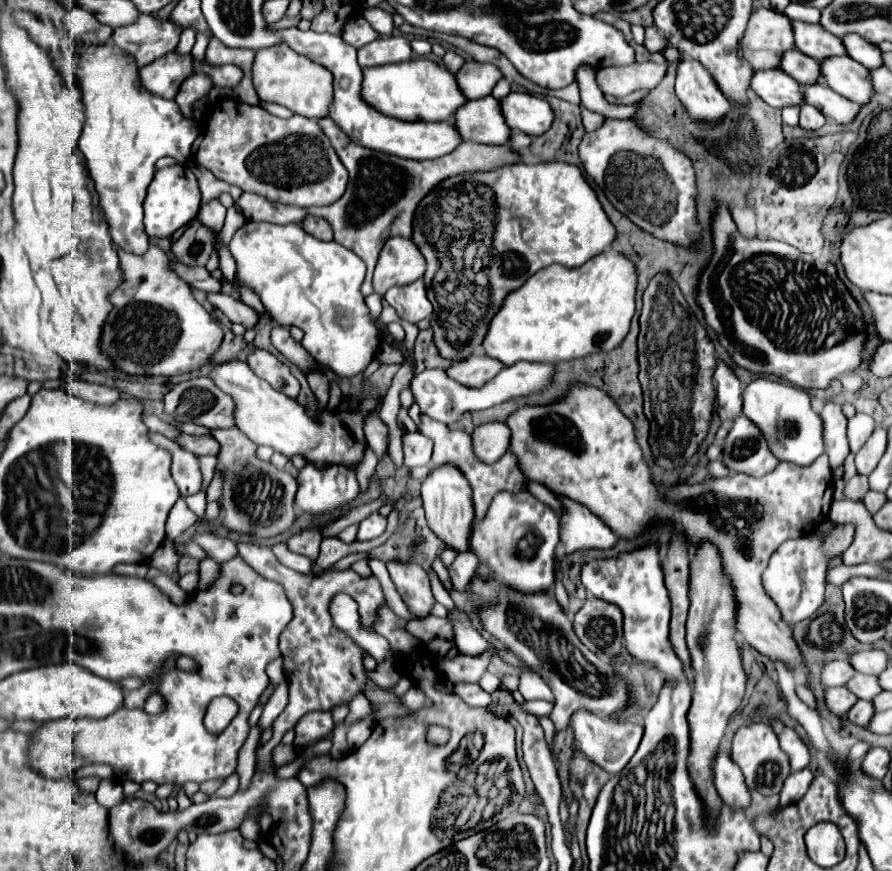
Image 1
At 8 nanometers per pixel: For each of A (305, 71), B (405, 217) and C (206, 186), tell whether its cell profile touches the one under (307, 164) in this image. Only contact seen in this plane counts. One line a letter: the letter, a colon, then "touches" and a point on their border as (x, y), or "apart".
A: touches (306, 117)
B: touches (340, 161)
C: touches (209, 170)

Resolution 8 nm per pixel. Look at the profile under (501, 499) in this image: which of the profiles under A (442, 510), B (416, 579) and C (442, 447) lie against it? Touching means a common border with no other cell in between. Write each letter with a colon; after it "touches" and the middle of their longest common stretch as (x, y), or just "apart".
A: touches (469, 535)
B: apart
C: touches (494, 496)

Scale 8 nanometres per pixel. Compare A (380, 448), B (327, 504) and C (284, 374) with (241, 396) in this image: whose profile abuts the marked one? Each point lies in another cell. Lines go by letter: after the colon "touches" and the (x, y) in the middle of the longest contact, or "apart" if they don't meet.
A: touches (363, 429)
B: touches (330, 466)
C: touches (268, 382)

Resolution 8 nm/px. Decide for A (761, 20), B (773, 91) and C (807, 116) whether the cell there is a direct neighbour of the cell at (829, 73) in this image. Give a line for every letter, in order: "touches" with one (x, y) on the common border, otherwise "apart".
A: apart
B: apart
C: apart

